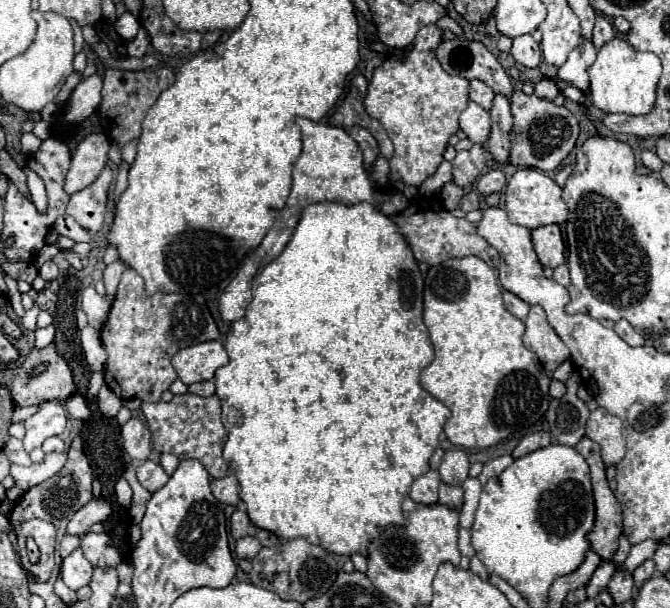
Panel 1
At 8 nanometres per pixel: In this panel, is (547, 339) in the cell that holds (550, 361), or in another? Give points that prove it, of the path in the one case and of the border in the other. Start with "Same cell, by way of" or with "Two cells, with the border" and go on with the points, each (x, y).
Same cell, by way of (547, 350)

